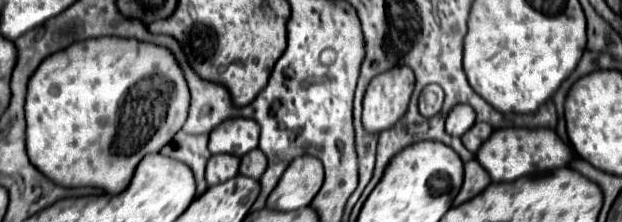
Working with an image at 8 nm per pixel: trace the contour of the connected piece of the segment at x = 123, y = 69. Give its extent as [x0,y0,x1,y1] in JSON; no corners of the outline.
[25,36,187,194]

